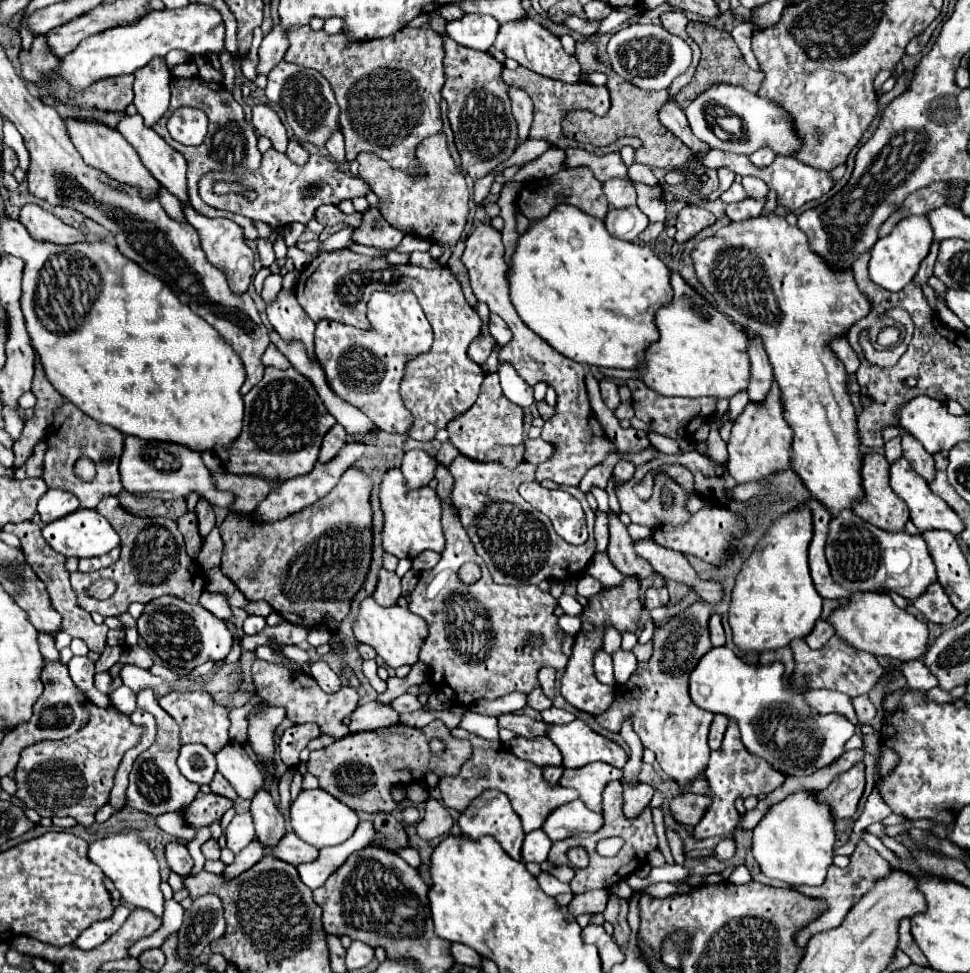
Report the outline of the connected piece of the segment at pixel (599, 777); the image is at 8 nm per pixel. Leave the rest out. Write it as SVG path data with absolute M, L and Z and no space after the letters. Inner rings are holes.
M591 763L589 767L581 767L581 771L569 771L565 769L561 777L563 787L577 789L581 795L581 801L595 813L601 813L603 809L603 789L611 781L621 781L623 773L615 767L609 767L607 763Z

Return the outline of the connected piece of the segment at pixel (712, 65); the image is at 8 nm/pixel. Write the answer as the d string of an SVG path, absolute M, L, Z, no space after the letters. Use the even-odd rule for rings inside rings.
M689 23L687 25L687 33L689 37L699 45L701 49L701 61L697 65L697 71L693 75L693 79L673 97L673 101L685 109L693 99L697 99L703 91L707 91L711 85L717 85L717 83L727 83L727 85L739 85L739 87L745 87L747 91L753 91L757 93L759 91L759 85L761 85L761 71L753 71L747 67L747 63L743 61L731 33L727 31L721 31L721 29L715 29L711 25L705 25L705 23Z

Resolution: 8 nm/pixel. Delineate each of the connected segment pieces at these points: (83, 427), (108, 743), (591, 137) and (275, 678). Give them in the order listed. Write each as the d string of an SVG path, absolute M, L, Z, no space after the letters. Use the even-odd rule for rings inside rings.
M65 401L59 409L55 409L55 417L53 417L53 423L47 427L45 441L47 441L47 451L43 459L43 481L51 489L59 487L59 489L73 491L79 497L81 507L89 507L89 509L95 509L103 497L119 495L123 487L119 481L117 467L119 467L119 459L123 453L123 441L125 441L125 435L121 431L109 425L101 425L95 419L89 419L73 403ZM81 457L87 457L95 463L97 473L93 481L83 481L75 475L73 467L77 459Z
M87 703L87 711L91 713L91 719L81 731L71 735L69 739L45 741L27 747L21 753L21 759L15 769L15 783L17 783L15 797L21 799L25 807L35 809L41 817L73 817L83 827L89 827L95 821L95 813L109 801L117 765L121 763L125 751L133 747L133 743L137 743L141 735L141 729L131 725L129 717L119 713L117 709L99 709L93 703Z
M577 41L575 43L575 59L581 65L583 73L591 73L591 71L603 71L607 73L607 89L611 91L611 109L607 115L597 117L589 111L573 111L569 113L561 127L563 127L563 135L569 139L575 139L579 143L589 143L595 147L605 147L613 141L617 141L619 137L625 135L635 135L643 141L643 145L639 147L639 155L635 155L635 163L647 165L647 167L665 167L665 169L695 169L693 157L687 155L687 147L685 145L677 145L677 137L665 129L659 121L659 109L671 99L669 91L643 91L639 87L635 87L633 83L621 79L615 71L611 71L611 67L607 63L603 63L599 59L597 47L593 45L593 41Z
M255 659L251 671L257 694L269 705L285 707L289 721L293 721L293 723L313 721L321 727L321 733L333 735L335 739L341 739L349 733L349 729L343 725L343 719L349 717L357 709L359 695L353 687L345 685L345 687L341 687L341 691L329 695L329 693L321 691L321 687L317 685L317 681L313 677L301 675L297 671L283 667L283 665L267 663L261 659Z

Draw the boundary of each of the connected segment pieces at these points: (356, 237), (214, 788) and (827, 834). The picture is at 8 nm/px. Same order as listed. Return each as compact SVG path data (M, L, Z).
M369 207L369 211L363 213L361 225L353 229L351 239L361 245L375 245L375 247L383 247L383 249L393 249L401 243L403 235L401 235L401 231L393 229L385 221L385 217L381 215L379 209Z
M215 773L215 777L209 783L209 787L211 787L211 793L215 793L215 795L223 795L223 797L227 797L231 801L237 799L237 793L233 791L233 787L229 785L229 781L221 773Z
M795 791L767 809L753 829L753 857L763 875L795 885L821 885L833 863L835 819L827 803L817 801L817 791Z

